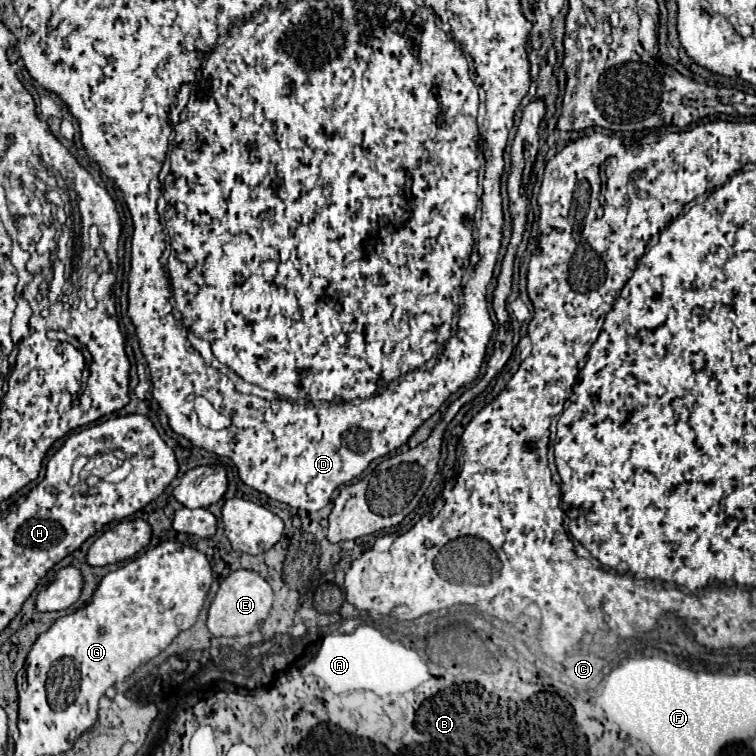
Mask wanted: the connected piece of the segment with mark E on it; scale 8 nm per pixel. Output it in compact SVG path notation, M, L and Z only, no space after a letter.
M238 569L234 573L230 573L220 583L220 589L218 589L214 601L210 603L210 609L208 609L208 629L210 629L210 633L226 635L226 637L252 633L268 617L268 613L272 609L272 597L274 597L272 587L256 571Z

